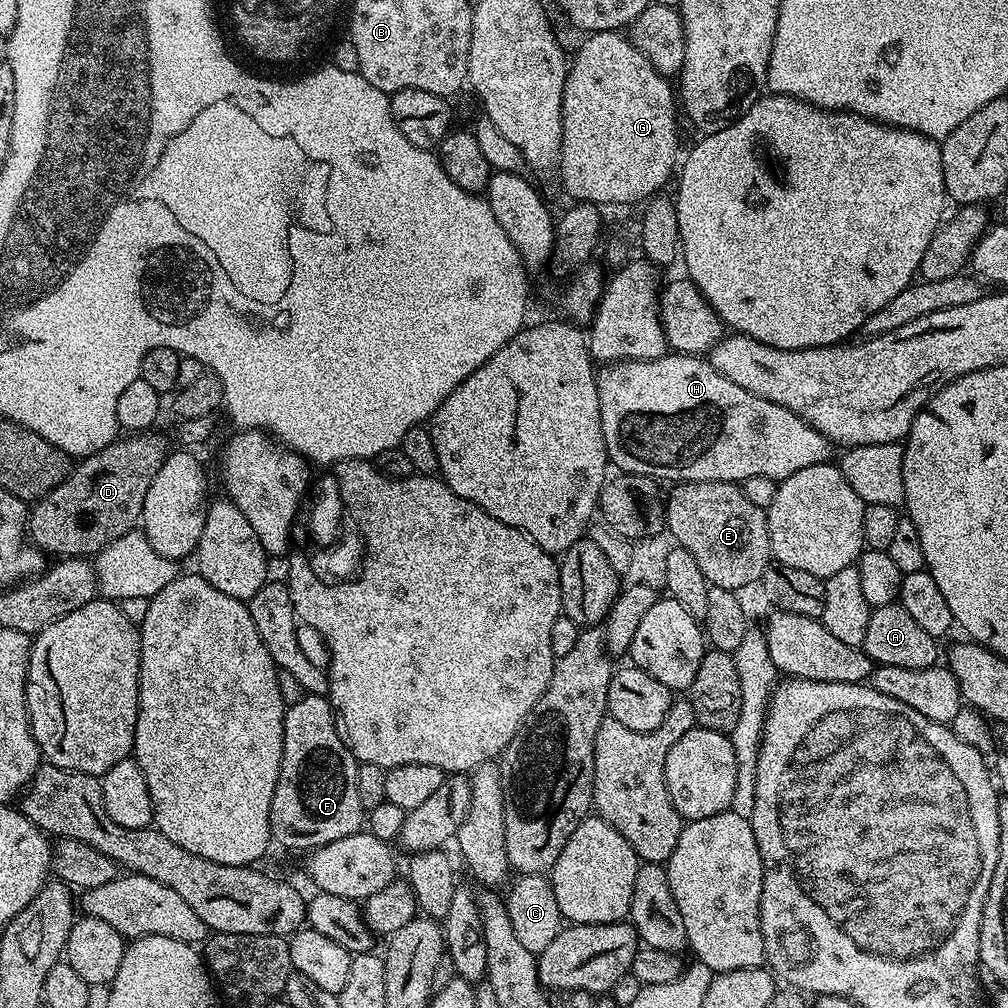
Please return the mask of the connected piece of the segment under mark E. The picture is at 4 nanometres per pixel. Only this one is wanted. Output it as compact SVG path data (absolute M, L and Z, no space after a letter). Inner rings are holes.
M685 480L673 488L676 489L666 496L664 523L667 530L674 534L678 545L694 556L709 585L714 588L741 590L747 584L755 585L759 582L764 576L766 566L774 560L767 511L754 506L754 502L749 502L746 494L742 494L740 484L730 480Z

